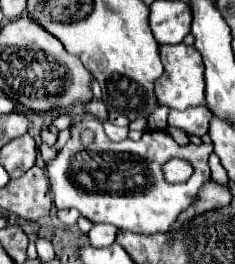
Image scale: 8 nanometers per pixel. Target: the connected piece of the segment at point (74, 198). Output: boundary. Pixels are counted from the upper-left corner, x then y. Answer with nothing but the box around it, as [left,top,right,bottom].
[47,117,213,235]

